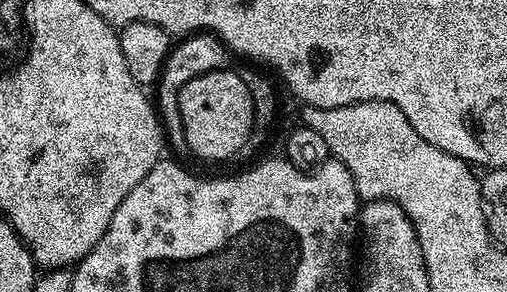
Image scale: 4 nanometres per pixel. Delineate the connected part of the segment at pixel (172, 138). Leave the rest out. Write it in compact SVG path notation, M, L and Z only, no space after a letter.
M194 33L180 40L183 41L178 45L176 43L170 49L169 56L165 60L164 69L157 83L159 92L157 96L155 95L155 100L168 147L170 144L179 155L187 156L190 151L183 130L182 115L179 114L178 94L181 93L183 86L193 78L201 77L205 73L226 71L232 64L230 64L231 60L228 57L231 57L230 49L214 33Z

